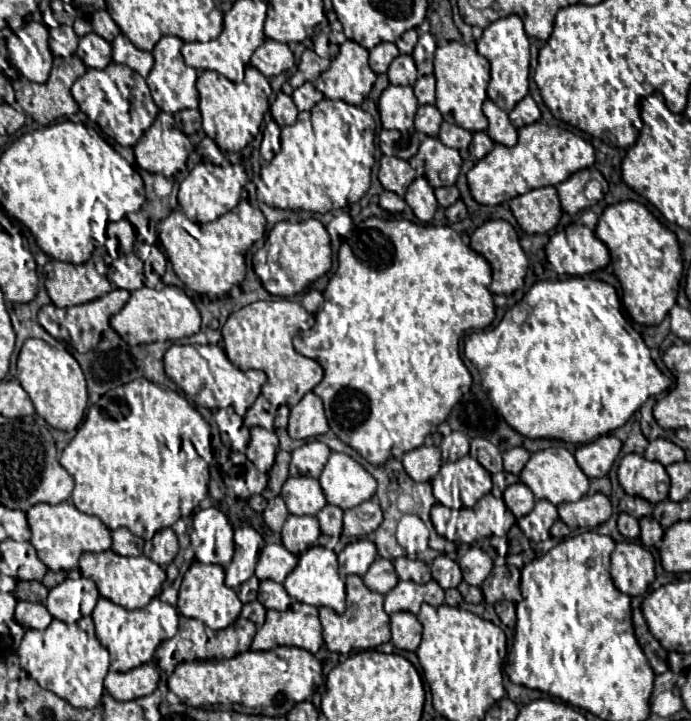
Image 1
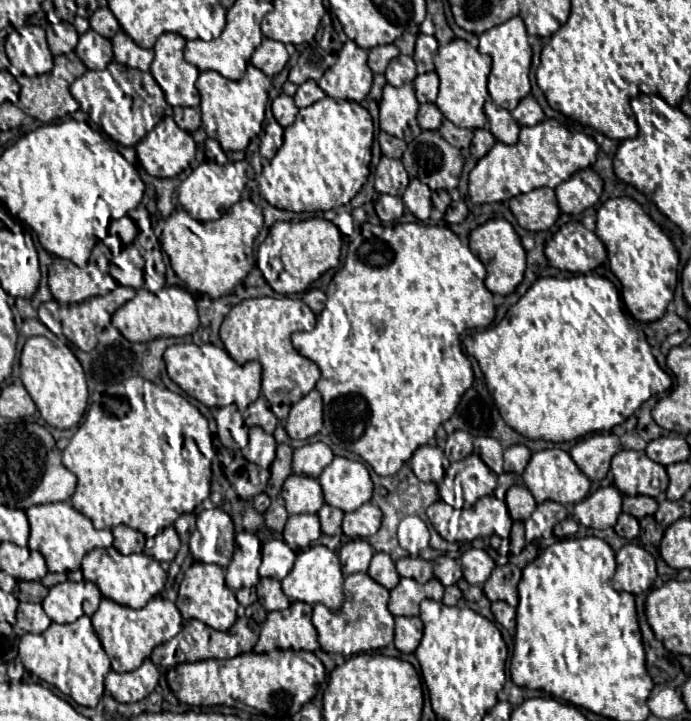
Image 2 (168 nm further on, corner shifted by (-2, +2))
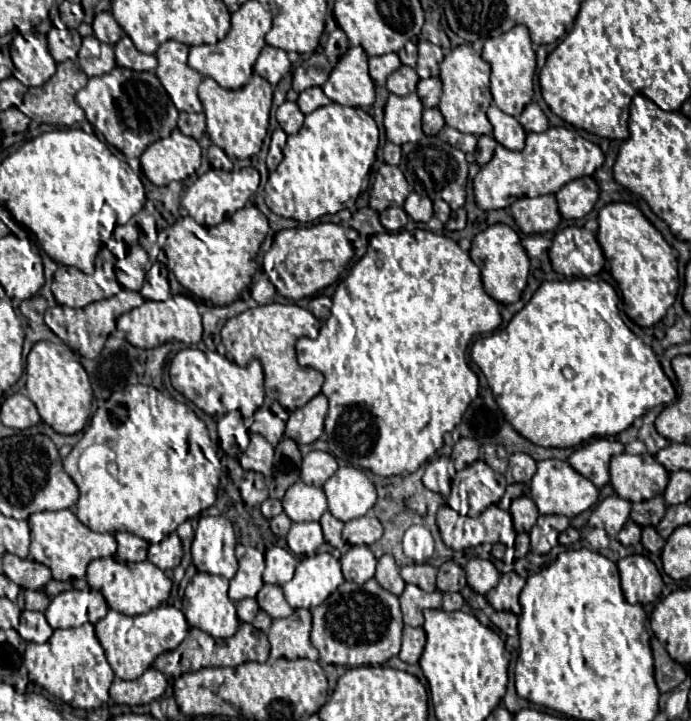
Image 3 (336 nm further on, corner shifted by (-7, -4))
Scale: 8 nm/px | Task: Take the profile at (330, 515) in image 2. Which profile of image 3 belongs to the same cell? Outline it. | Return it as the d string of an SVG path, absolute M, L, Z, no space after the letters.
M325 511L319 523L321 523L321 527L323 527L323 535L325 535L325 541L327 541L329 545L337 547L337 549L343 549L343 545L345 545L345 541L341 539L343 521L335 519L335 517L333 517L329 511Z

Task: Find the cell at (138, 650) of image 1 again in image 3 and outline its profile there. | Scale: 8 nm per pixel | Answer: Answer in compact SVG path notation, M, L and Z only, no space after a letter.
M159 605L143 615L123 615L119 611L109 611L97 625L95 635L105 649L107 661L119 679L137 679L145 669L149 669L157 655L175 649L189 633L189 623L185 615L173 605Z

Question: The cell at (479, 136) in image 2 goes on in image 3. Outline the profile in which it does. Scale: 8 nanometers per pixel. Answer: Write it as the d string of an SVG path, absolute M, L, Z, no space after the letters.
M483 135L479 137L479 143L477 143L477 151L475 151L475 159L479 165L485 165L491 157L493 157L493 151L497 147L497 141L491 137L491 135Z

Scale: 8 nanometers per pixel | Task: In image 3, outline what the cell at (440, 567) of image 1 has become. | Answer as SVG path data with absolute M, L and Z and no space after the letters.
M445 561L437 571L437 589L441 593L445 593L445 591L461 591L461 585L459 585L461 575L463 575L463 569L457 563Z

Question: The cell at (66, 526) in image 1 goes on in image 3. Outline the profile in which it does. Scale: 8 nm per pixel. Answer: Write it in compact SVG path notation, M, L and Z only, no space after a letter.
M71 509L61 511L41 511L29 517L31 529L31 559L43 563L51 569L53 579L67 581L67 579L83 579L85 569L93 559L111 557L117 551L117 541L109 533L95 533L85 527Z

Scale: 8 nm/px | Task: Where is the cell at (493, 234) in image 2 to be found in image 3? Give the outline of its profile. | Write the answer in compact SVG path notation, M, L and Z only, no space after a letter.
M503 223L491 225L485 231L477 233L473 239L473 247L469 251L473 263L481 269L483 275L483 287L487 291L487 295L491 295L495 301L499 303L515 303L525 285L527 285L527 275L529 275L529 255L525 253L519 235Z

